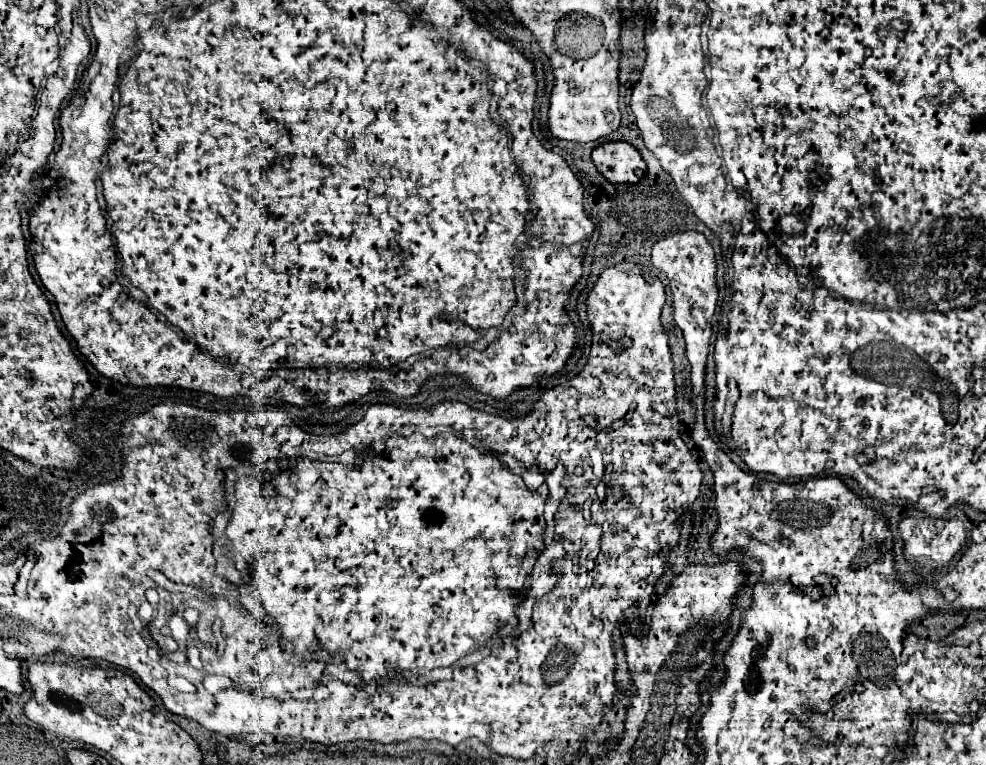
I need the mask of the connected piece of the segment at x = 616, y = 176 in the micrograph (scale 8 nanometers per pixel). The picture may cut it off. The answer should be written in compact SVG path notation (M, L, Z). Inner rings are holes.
M624 140L600 144L592 152L592 162L608 182L638 182L646 172L640 152Z

